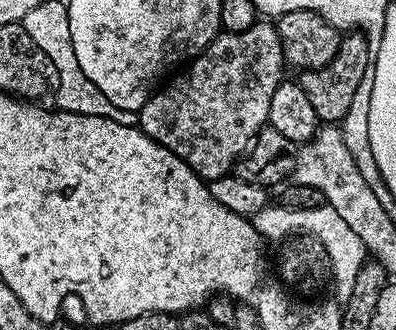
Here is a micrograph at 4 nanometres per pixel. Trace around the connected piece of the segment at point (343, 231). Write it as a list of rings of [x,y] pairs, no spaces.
[[[267,203],[250,217],[252,227],[256,227],[259,238],[270,239],[270,236],[274,236],[289,239],[299,234],[310,234],[318,239],[327,249],[332,285],[334,281],[334,289],[338,292],[337,300],[346,302],[348,295],[352,295],[352,286],[356,283],[356,275],[360,275],[360,267],[368,260],[364,243],[360,243],[360,238],[353,233],[352,227],[348,227],[348,223],[344,223],[344,219],[340,219],[334,208],[327,204],[315,209],[292,209],[281,203],[273,205]]]

